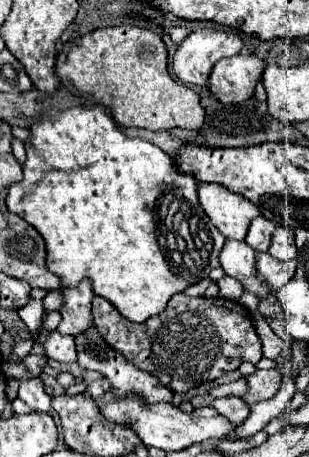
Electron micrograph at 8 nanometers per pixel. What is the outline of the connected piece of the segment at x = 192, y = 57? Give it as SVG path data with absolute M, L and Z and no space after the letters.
M208 27L192 31L180 43L172 59L172 69L182 83L206 87L214 63L222 57L238 55L242 45L240 35L234 31Z

